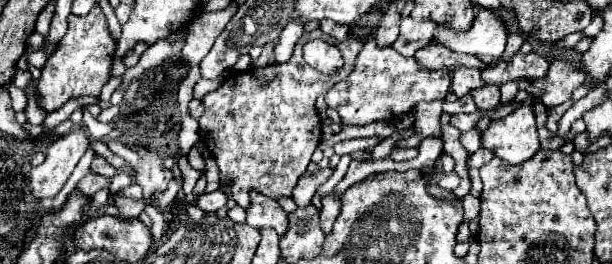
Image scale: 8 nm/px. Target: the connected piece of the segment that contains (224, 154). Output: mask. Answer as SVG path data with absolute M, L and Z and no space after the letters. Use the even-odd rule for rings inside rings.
M316 28L298 40L288 62L230 74L214 92L202 98L204 114L198 118L200 140L216 158L220 178L230 178L234 182L226 192L230 192L242 208L248 208L250 204L248 190L258 190L270 198L292 196L290 192L296 186L296 180L310 164L314 150L322 140L322 120L314 102L320 94L348 76L362 44L364 42L358 36L338 42ZM314 38L334 44L342 52L346 62L344 68L336 70L336 74L322 74L308 66L302 58L302 46Z

